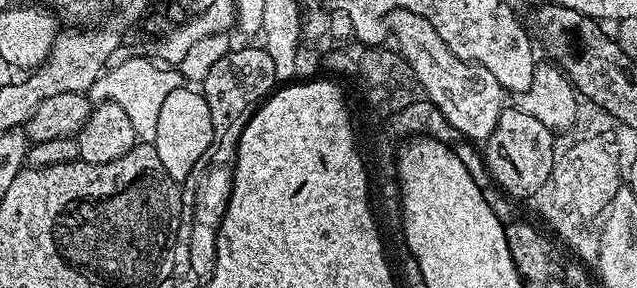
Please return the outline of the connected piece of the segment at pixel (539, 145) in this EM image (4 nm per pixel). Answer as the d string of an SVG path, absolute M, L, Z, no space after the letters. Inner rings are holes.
M519 106L504 107L501 118L497 118L493 134L485 141L487 168L491 171L492 178L511 196L531 198L535 193L544 191L555 169L557 159L555 140L557 140L556 133L541 126L541 122L533 118L533 114L523 111Z

